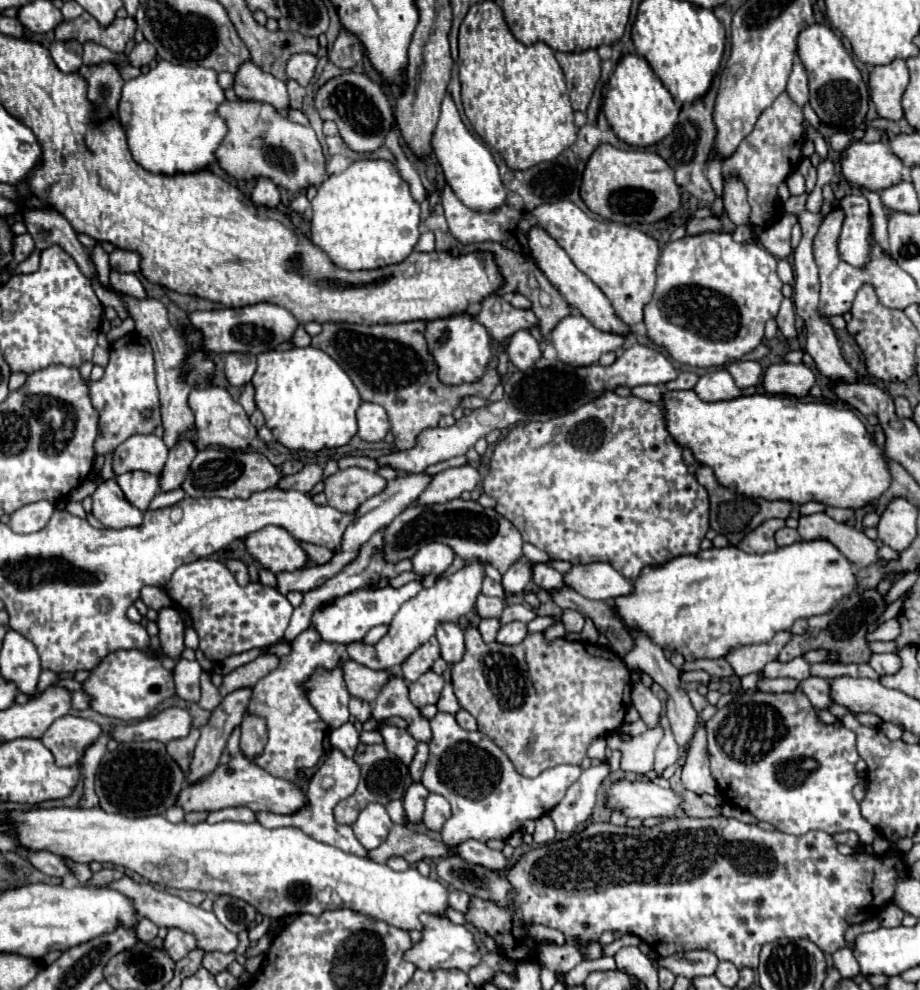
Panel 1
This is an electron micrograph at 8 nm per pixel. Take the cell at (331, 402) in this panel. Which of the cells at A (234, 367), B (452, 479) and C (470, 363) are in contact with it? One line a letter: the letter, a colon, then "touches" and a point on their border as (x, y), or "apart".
A: touches (255, 369)
B: apart
C: apart

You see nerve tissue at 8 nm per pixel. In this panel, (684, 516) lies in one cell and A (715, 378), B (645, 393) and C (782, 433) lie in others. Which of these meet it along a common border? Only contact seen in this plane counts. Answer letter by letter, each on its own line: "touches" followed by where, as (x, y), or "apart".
A: apart
B: touches (647, 400)
C: touches (668, 431)

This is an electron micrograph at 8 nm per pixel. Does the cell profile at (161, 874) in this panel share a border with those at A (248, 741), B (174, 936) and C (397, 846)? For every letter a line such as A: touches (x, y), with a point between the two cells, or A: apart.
A: apart
B: apart
C: touches (376, 861)

